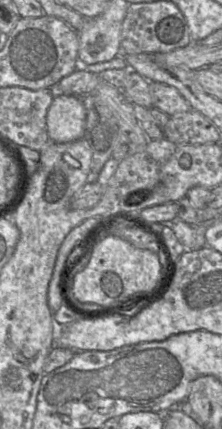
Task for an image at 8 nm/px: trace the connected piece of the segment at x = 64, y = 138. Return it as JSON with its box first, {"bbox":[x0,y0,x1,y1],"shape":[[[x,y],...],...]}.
{"bbox":[46,96,86,143],"shape":[[[77,96],[54,97],[46,116],[47,133],[54,143],[81,140],[86,129],[86,109]]]}

